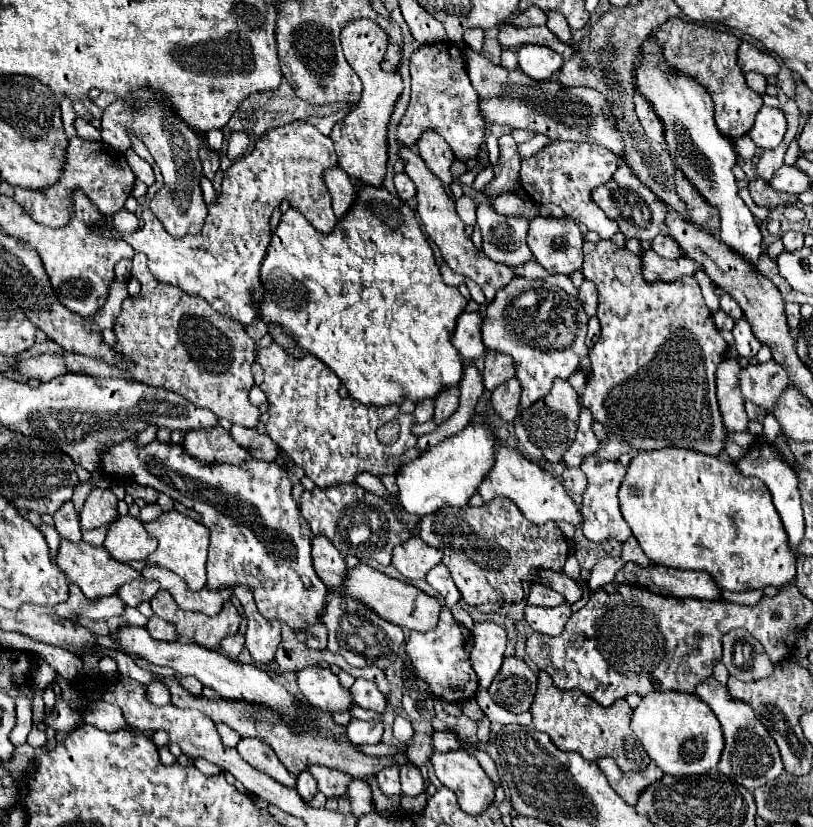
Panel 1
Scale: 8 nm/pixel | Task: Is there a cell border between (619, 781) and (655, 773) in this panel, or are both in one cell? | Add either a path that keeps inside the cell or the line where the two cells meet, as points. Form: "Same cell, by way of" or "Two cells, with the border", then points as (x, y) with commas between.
Same cell, by way of (638, 782)

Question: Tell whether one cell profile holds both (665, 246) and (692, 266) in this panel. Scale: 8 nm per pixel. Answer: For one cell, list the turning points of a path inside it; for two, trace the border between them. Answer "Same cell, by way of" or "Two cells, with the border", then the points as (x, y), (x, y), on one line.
Two cells, with the border (651, 250), (659, 255), (659, 257), (668, 260), (675, 260), (683, 256)

